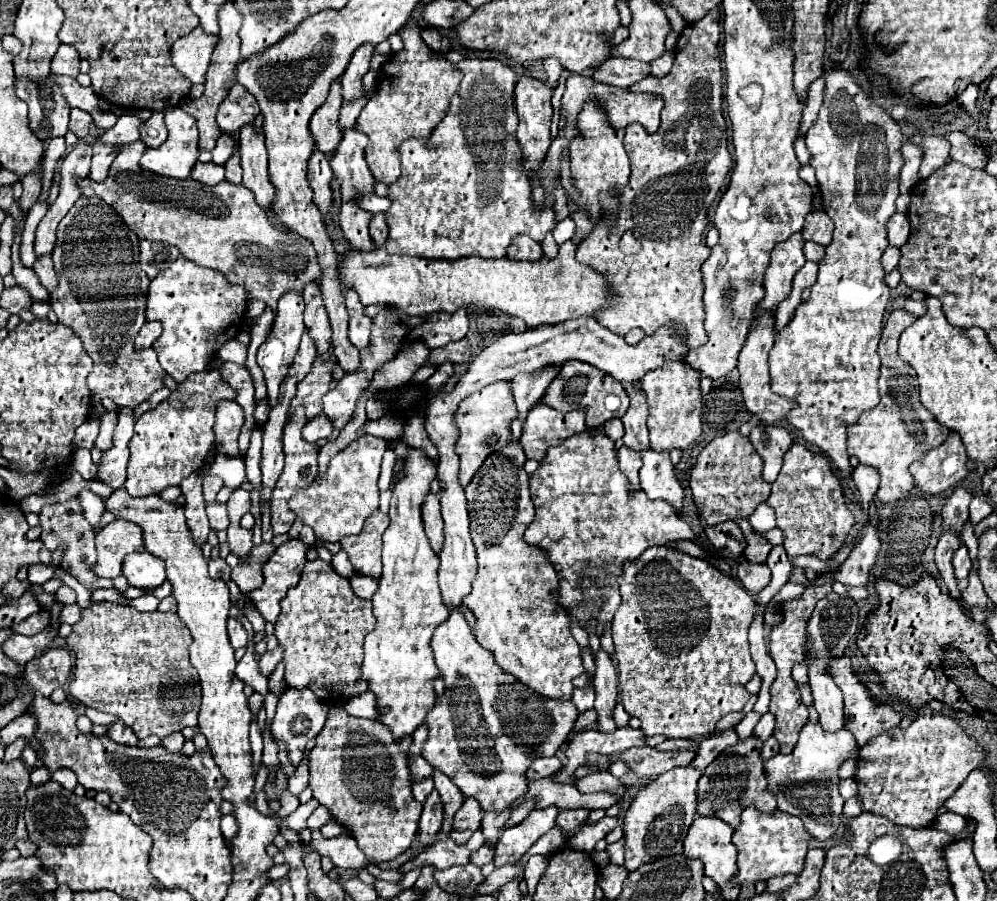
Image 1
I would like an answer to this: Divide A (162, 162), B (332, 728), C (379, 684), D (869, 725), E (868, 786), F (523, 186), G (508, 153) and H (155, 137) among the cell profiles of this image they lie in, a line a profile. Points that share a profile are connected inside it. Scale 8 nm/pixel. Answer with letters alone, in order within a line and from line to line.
A
B
C
D
E
F G
H

